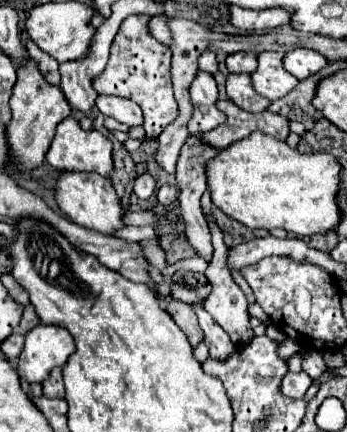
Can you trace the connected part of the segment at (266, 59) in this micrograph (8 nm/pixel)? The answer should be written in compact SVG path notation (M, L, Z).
M259 53L259 65L251 73L251 83L259 95L275 101L287 95L299 79L285 71L283 53Z

